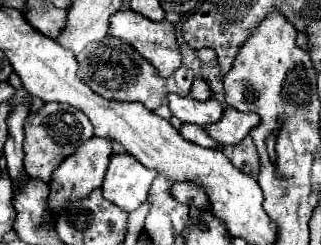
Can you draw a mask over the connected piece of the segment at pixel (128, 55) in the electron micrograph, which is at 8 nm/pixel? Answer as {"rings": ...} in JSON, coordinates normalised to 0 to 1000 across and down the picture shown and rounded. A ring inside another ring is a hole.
{"rings":[[[327,151],[321,167],[277,176],[246,224],[240,224],[240,306],[252,331],[265,331],[302,388],[321,388],[327,404],[352,412],[433,412],[458,445],[489,445],[514,420],[514,380],[551,380],[551,388],[589,388],[595,339],[607,322],[601,290],[583,273],[558,273],[533,314],[502,314],[489,290],[402,192],[402,176],[352,151]]]}

